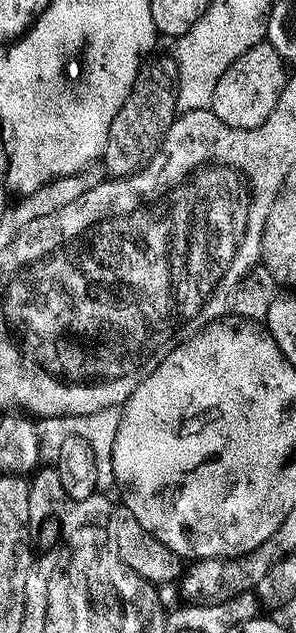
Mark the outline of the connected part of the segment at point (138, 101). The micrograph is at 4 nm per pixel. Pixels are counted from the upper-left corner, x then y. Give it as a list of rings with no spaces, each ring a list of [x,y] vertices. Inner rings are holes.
[[[168,54],[161,55],[158,59],[153,58],[146,58],[142,62],[135,77],[135,85],[131,85],[131,93],[127,97],[123,109],[119,109],[119,113],[115,113],[115,121],[111,121],[111,129],[103,156],[103,164],[105,163],[110,176],[124,177],[142,171],[151,161],[151,157],[155,157],[162,141],[167,137],[167,129],[171,129],[174,119],[179,114],[177,109],[177,62]]]

